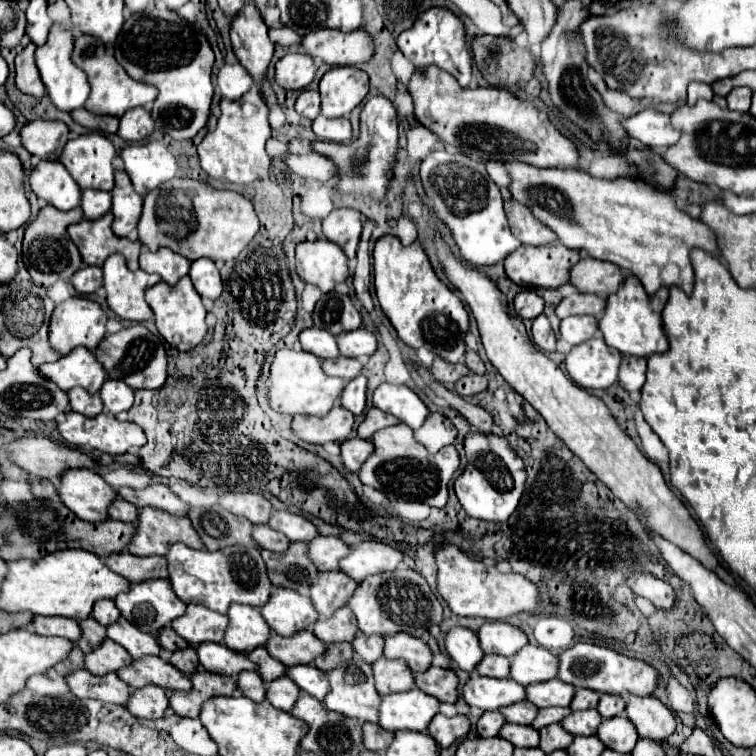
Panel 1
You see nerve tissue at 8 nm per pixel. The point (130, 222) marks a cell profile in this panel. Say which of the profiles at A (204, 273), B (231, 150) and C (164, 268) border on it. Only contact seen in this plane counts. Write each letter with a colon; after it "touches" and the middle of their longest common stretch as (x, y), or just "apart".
A: apart
B: apart
C: apart

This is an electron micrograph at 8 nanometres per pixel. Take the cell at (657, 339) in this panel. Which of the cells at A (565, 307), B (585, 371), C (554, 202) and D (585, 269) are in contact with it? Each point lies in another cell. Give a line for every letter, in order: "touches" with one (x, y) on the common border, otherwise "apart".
A: touches (605, 308)
B: touches (608, 345)
C: touches (644, 287)
D: touches (618, 287)

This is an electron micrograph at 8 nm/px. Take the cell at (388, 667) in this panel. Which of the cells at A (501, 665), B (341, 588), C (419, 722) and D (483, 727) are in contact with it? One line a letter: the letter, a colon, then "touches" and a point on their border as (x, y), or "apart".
A: apart
B: apart
C: touches (397, 691)
D: apart

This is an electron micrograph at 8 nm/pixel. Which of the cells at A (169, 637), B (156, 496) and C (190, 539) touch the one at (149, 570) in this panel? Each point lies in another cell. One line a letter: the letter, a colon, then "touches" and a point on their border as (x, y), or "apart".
A: apart
B: apart
C: touches (143, 556)

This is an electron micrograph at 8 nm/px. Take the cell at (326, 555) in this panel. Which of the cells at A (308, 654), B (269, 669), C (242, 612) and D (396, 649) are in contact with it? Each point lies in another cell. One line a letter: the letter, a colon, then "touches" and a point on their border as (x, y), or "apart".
A: apart
B: apart
C: apart
D: apart

